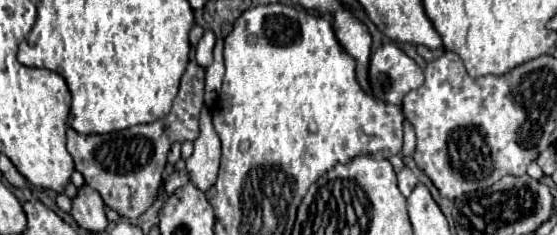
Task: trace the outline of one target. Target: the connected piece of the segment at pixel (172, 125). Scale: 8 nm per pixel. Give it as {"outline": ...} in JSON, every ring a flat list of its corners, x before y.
{"outline":[[191,61,181,77,179,93,173,101,171,113,159,121,147,125,135,125,107,135,81,135,75,129,67,129,67,151,75,161,75,169,95,187,107,207,115,209,125,219,137,219,145,213,157,195,161,175,167,165,169,147,179,141,195,141,199,137,199,111,203,107,205,69]]}

